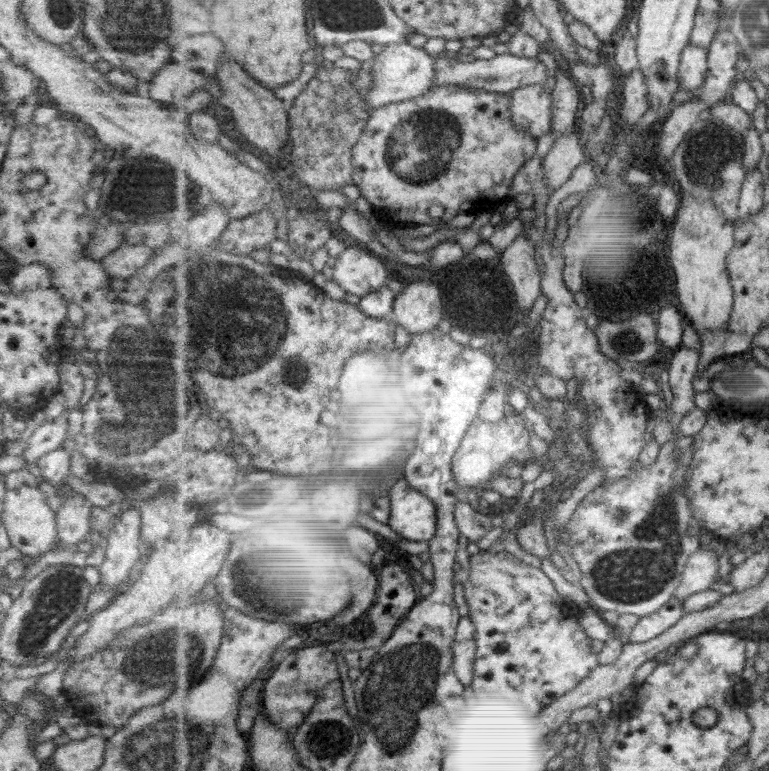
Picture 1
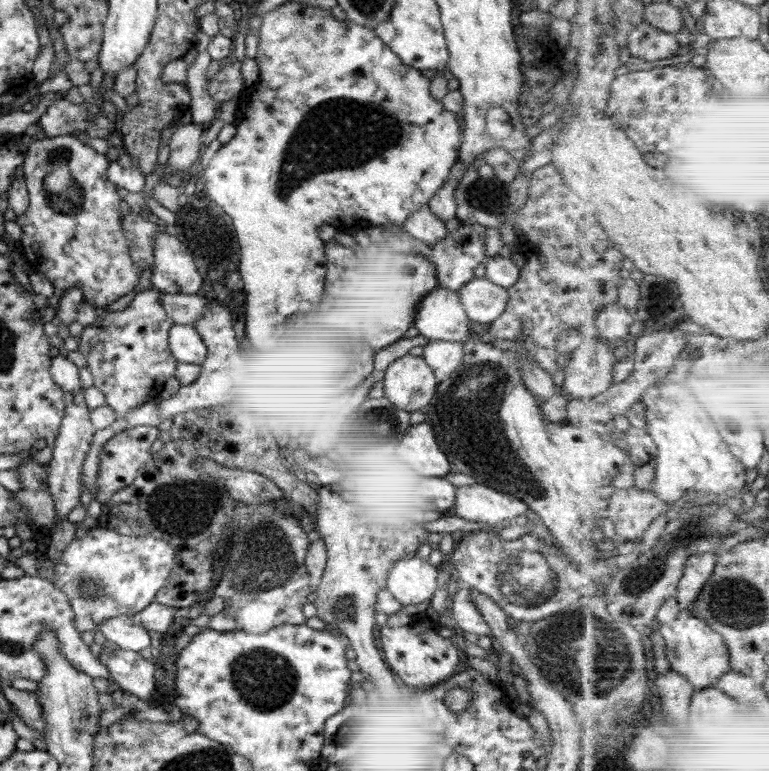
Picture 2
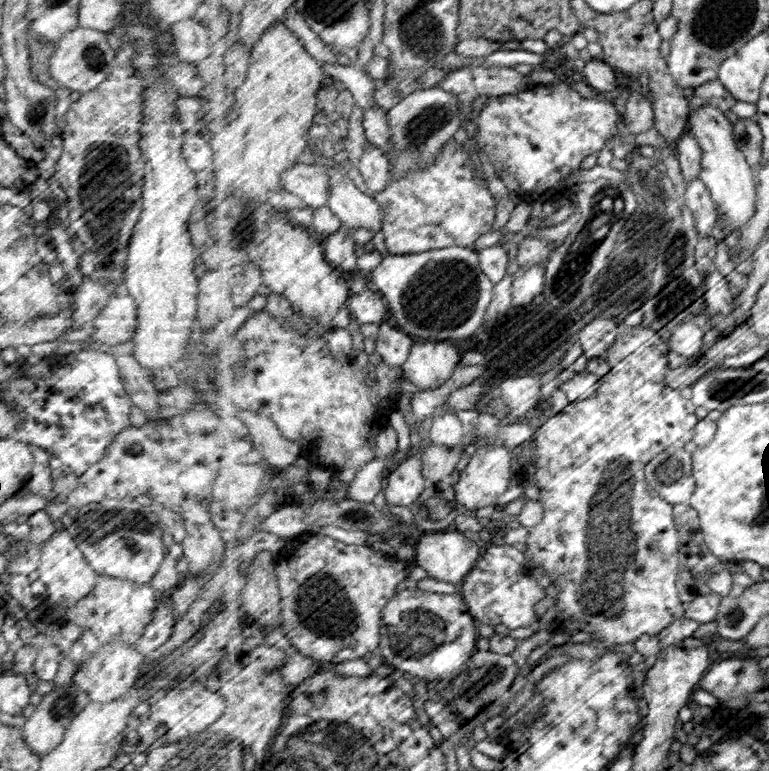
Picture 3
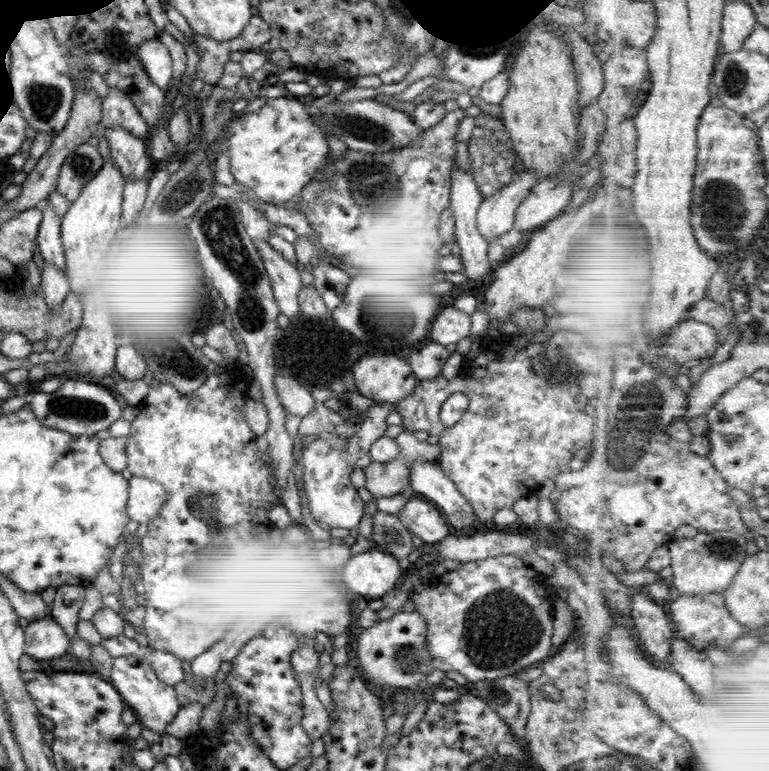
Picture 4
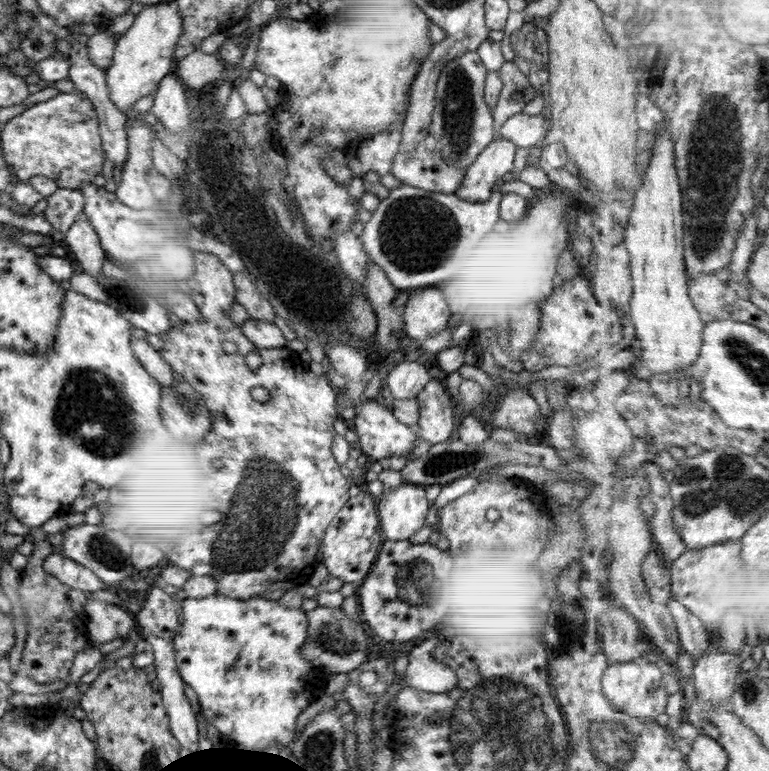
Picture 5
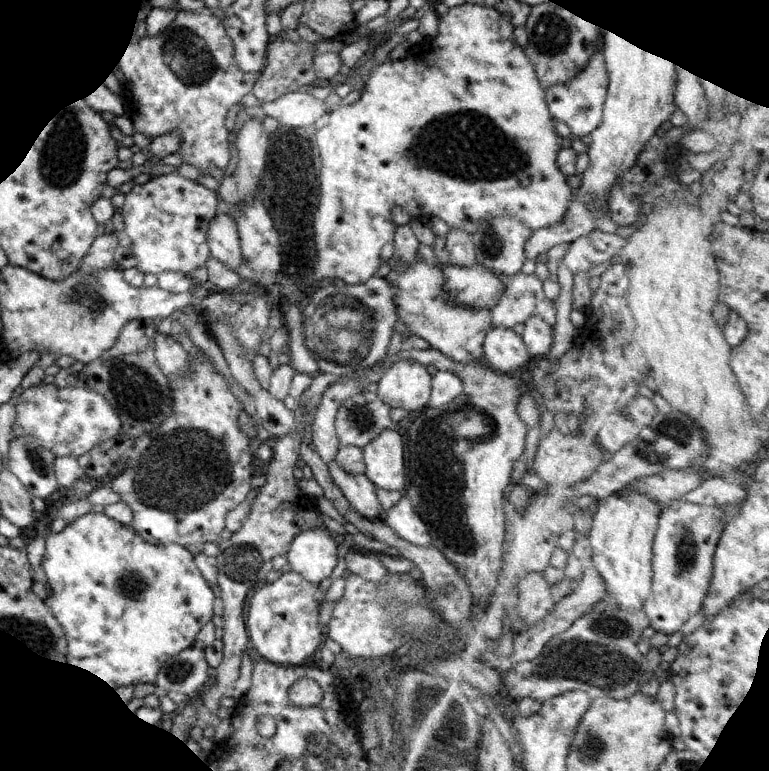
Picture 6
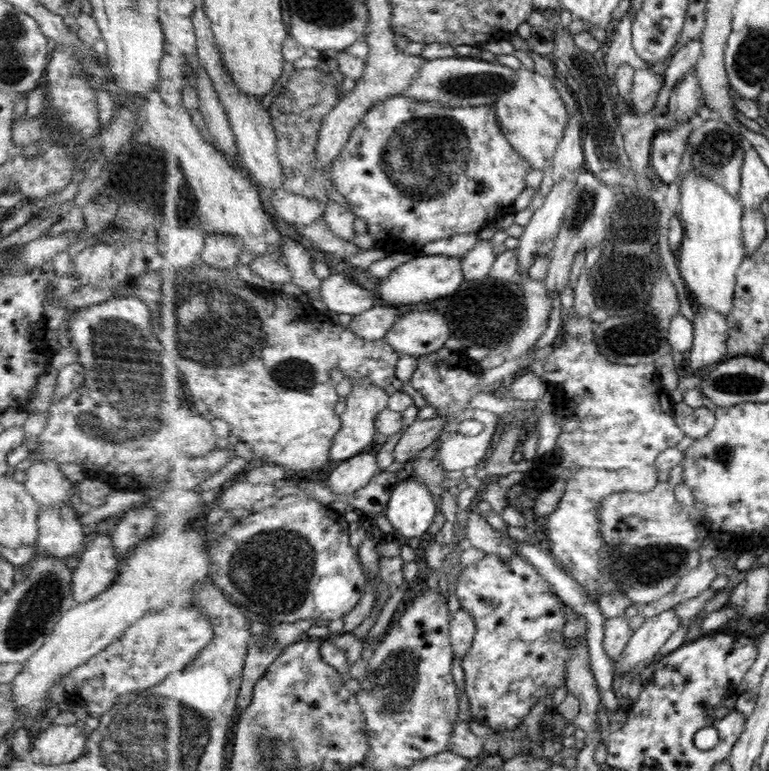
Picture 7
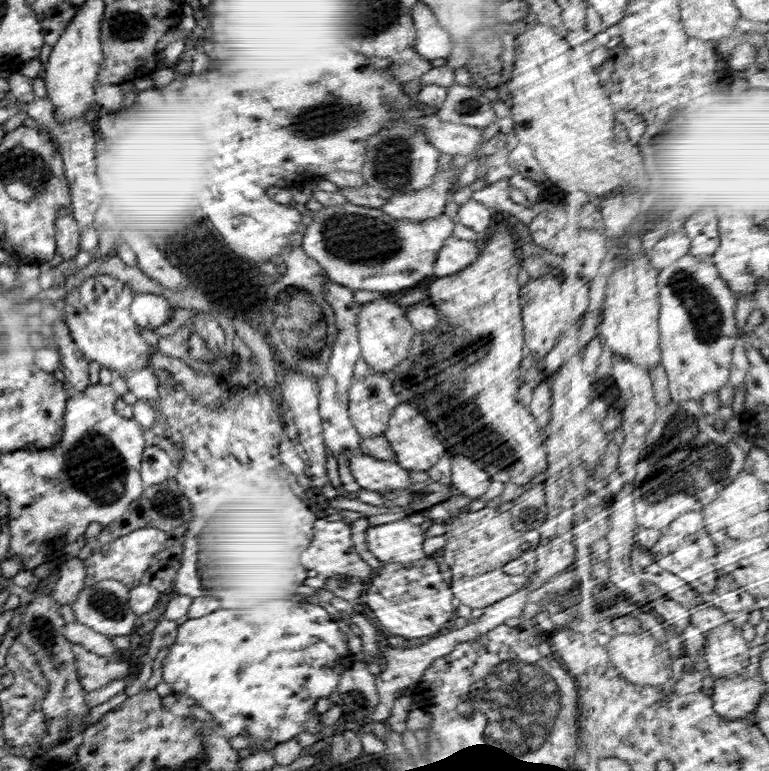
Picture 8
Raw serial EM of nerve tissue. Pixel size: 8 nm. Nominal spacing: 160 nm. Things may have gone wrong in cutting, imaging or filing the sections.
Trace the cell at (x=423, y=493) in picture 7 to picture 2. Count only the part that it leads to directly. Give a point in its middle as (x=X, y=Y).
(x=410, y=581)

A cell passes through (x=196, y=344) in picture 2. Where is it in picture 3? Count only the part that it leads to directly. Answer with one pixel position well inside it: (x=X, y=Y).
(x=687, y=340)

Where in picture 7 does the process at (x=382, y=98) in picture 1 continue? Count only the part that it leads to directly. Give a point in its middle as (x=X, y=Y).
(x=388, y=71)

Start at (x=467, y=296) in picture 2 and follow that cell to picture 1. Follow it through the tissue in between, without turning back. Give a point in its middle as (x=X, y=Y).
(x=359, y=273)

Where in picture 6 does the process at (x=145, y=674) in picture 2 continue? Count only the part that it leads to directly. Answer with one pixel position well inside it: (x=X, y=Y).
(x=15, y=502)

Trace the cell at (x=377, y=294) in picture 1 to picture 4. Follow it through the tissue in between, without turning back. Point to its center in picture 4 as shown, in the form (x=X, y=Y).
(x=425, y=361)

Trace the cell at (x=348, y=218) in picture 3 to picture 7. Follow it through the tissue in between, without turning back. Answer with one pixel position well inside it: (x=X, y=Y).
(x=255, y=139)

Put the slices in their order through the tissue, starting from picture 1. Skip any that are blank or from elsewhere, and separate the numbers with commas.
1, 7, 4, 3, 5, 8, 6, 2

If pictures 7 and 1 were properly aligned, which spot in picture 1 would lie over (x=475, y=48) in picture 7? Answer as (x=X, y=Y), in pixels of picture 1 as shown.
(x=469, y=44)

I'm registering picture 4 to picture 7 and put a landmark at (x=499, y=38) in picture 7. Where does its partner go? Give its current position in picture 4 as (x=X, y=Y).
(x=304, y=73)

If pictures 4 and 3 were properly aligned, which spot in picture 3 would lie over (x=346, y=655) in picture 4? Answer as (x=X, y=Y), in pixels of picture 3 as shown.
(x=478, y=631)

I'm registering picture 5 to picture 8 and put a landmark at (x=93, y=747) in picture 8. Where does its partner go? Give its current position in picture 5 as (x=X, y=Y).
(x=100, y=697)

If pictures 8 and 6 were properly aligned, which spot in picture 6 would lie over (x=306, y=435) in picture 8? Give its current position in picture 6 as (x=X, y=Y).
(x=294, y=404)

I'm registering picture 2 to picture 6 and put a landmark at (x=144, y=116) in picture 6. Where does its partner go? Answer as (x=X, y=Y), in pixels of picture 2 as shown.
(x=45, y=264)

